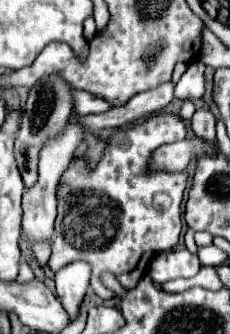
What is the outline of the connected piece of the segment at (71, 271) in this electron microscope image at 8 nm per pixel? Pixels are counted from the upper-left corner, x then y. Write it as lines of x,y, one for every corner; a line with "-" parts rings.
71,262
55,272
55,284
57,284
57,296
71,318
77,316
79,304
89,288
89,274
91,266
87,262

